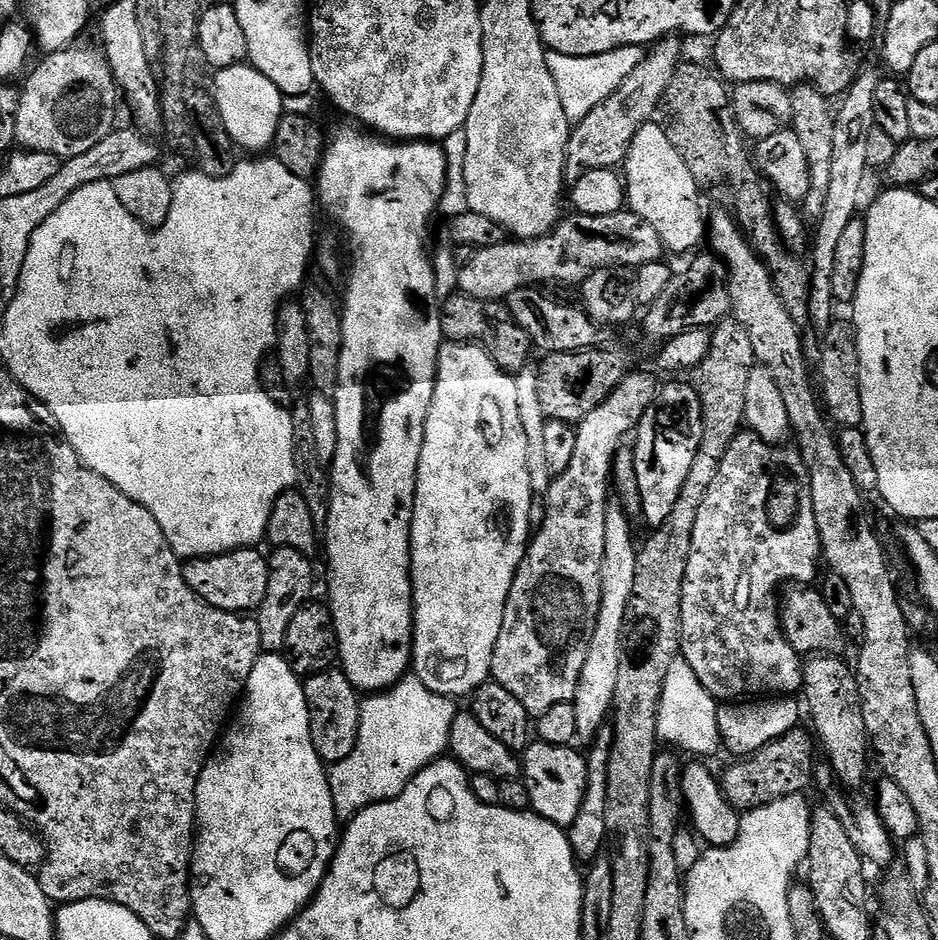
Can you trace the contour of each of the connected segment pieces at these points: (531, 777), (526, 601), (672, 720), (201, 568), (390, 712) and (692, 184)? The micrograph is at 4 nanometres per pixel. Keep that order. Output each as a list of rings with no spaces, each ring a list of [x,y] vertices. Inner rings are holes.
[[[534,740],[522,754],[522,781],[526,784],[531,811],[563,829],[577,818],[588,785],[587,757],[574,749],[571,745]]]
[[[629,371],[624,381],[585,420],[580,421],[575,429],[577,441],[574,458],[571,459],[569,468],[553,479],[547,495],[543,497],[544,518],[539,521],[525,551],[524,560],[518,566],[516,577],[510,586],[490,673],[495,683],[510,690],[510,694],[514,694],[514,698],[518,698],[522,706],[526,706],[529,717],[545,716],[554,706],[571,704],[576,699],[582,666],[586,666],[586,654],[590,650],[590,638],[600,609],[602,562],[610,531],[608,488],[610,492],[614,459],[621,447],[620,439],[639,425],[646,410],[656,401],[657,391],[658,384],[646,373]]]
[[[677,656],[663,680],[663,690],[656,715],[656,737],[664,745],[678,746],[698,758],[714,756],[721,751],[722,741],[717,724],[717,699],[698,681],[698,676],[683,657]]]
[[[259,547],[235,548],[232,552],[224,552],[221,556],[206,556],[193,559],[184,564],[184,581],[194,590],[194,594],[200,600],[205,600],[210,606],[214,606],[223,612],[235,612],[237,614],[252,614],[261,608],[266,598],[266,590],[270,586],[270,570],[268,569],[268,556],[260,553]]]
[[[414,674],[404,676],[394,687],[381,693],[373,693],[360,703],[358,741],[349,758],[331,765],[328,785],[336,813],[342,818],[351,818],[362,809],[384,800],[392,800],[405,789],[413,777],[427,764],[439,759],[450,746],[454,718],[460,711],[453,697],[442,696],[431,691]]]
[[[659,123],[644,124],[634,134],[624,161],[625,168],[627,209],[657,230],[665,249],[686,252],[705,239],[706,224],[700,206],[701,189]]]

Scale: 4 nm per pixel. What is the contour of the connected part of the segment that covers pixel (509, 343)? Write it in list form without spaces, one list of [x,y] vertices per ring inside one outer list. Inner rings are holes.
[[[454,292],[445,301],[443,299],[440,325],[447,341],[477,342],[506,373],[518,374],[531,361],[530,352],[534,347],[529,335],[512,321],[507,307],[499,301],[475,299],[464,293]]]

